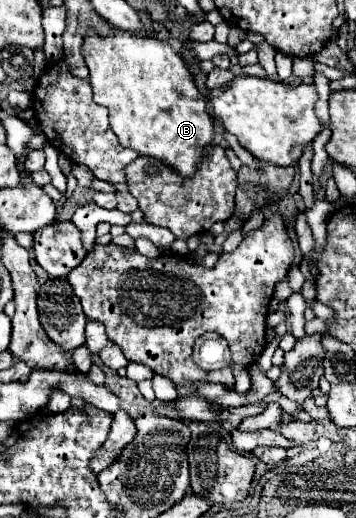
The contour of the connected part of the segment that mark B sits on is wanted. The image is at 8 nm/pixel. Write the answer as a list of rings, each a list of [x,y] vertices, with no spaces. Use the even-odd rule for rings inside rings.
[[[90,32],[84,40],[82,56],[90,70],[88,80],[94,90],[94,102],[108,106],[110,128],[120,144],[136,150],[140,156],[164,162],[180,178],[192,178],[204,158],[204,146],[212,144],[214,122],[206,110],[204,96],[194,84],[194,78],[190,78],[190,70],[186,70],[184,58],[164,40],[136,38],[128,32],[118,32],[108,38],[98,38],[98,34]]]

